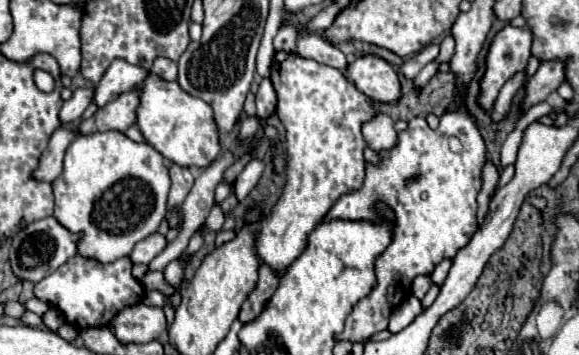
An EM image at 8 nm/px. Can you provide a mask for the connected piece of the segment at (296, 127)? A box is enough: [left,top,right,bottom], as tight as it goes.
[257,52,379,276]

